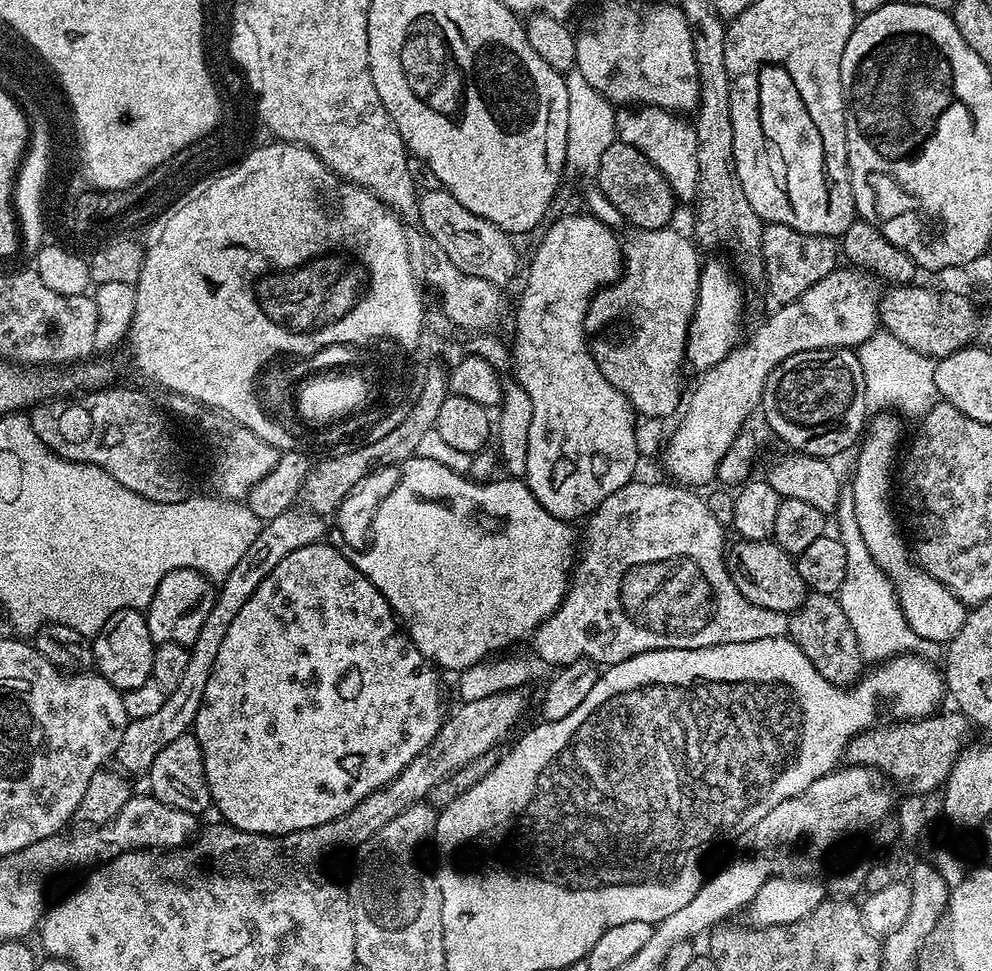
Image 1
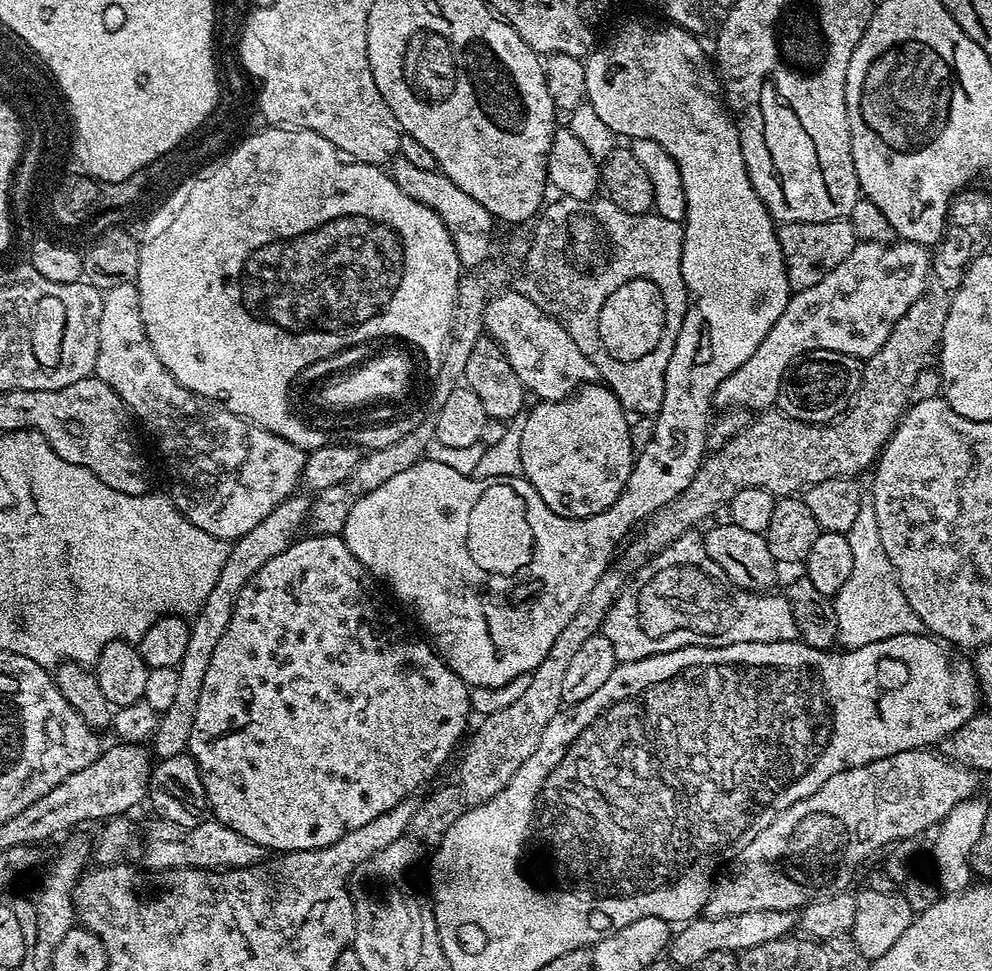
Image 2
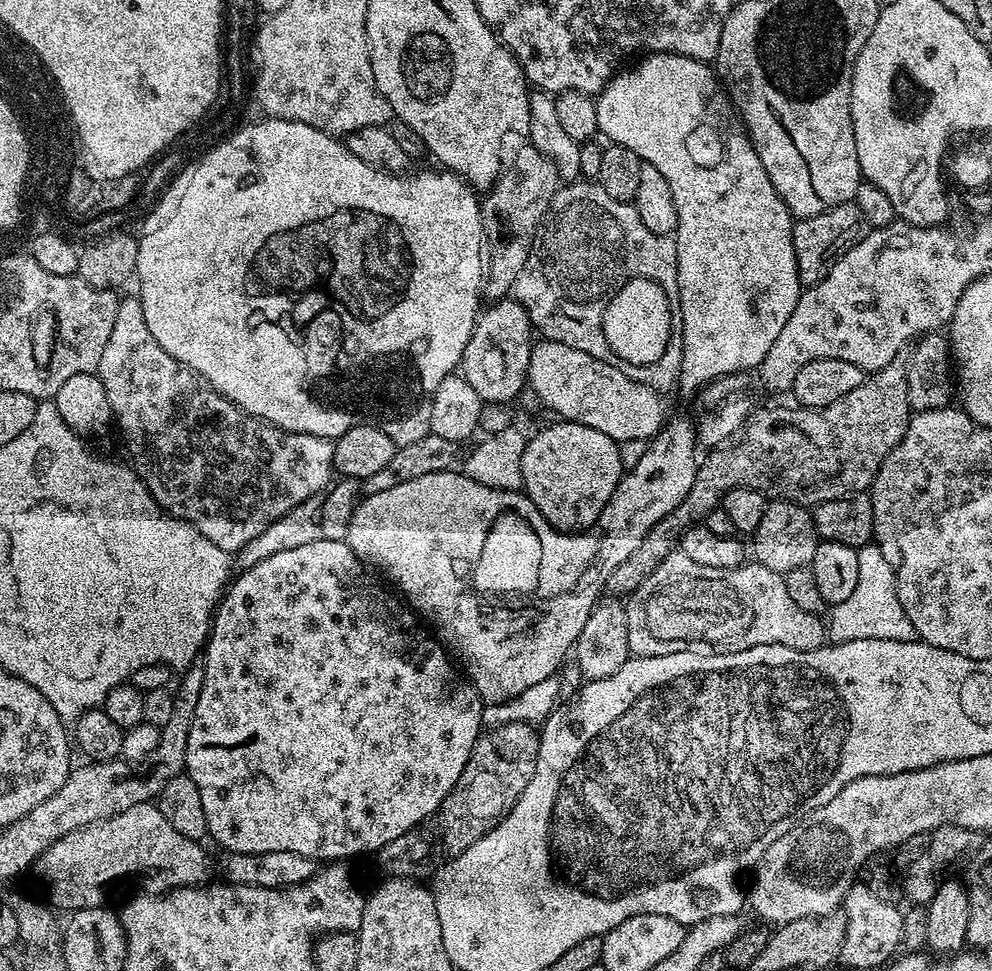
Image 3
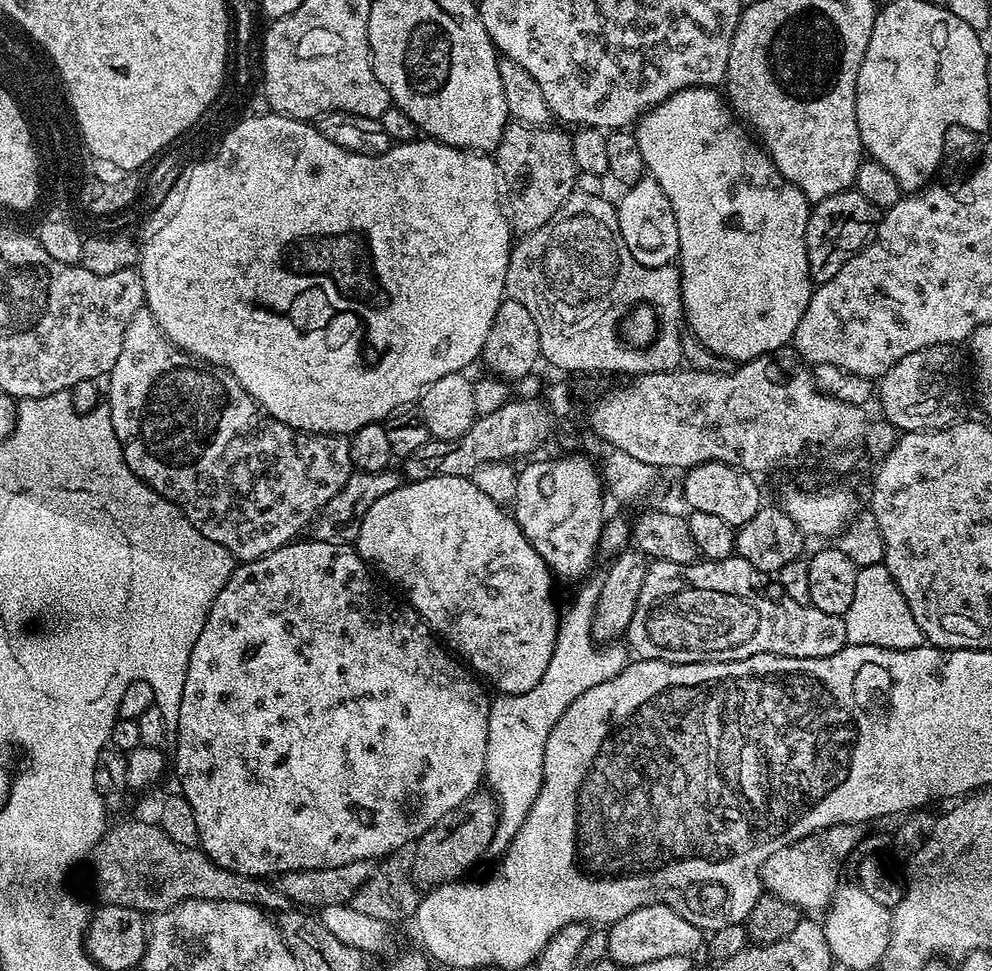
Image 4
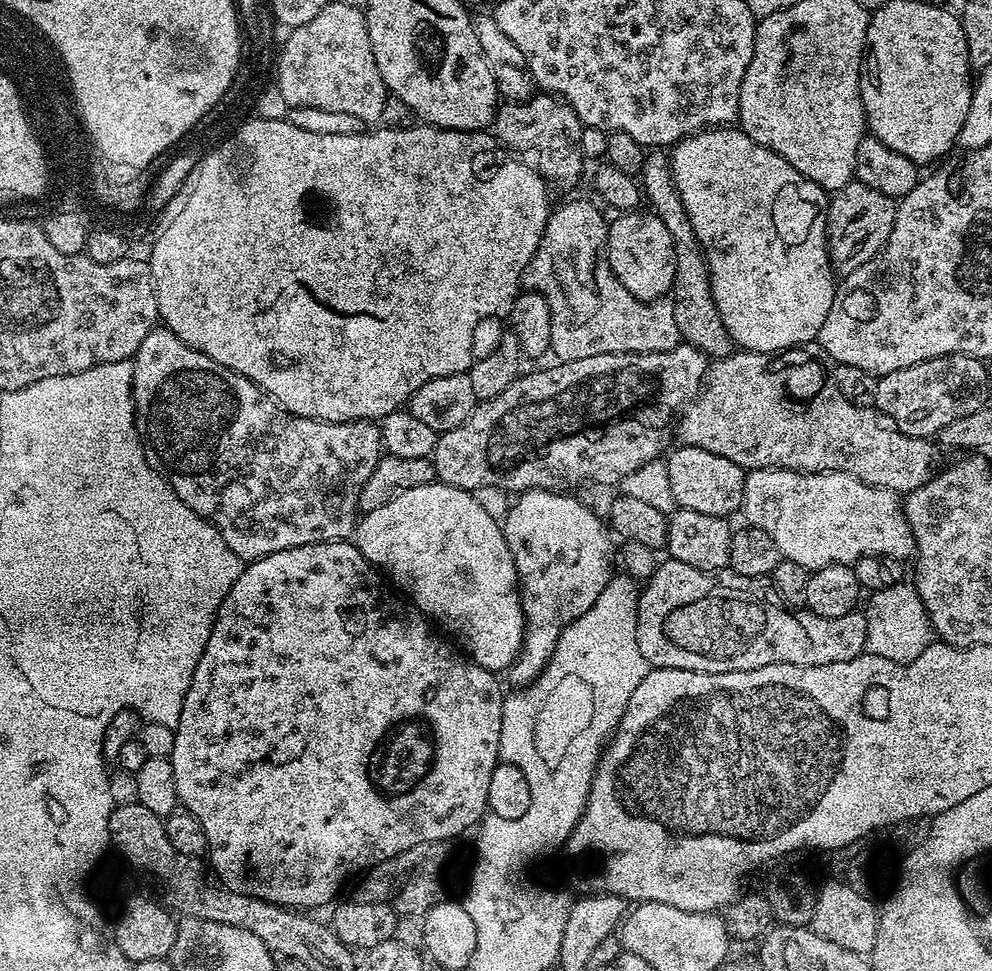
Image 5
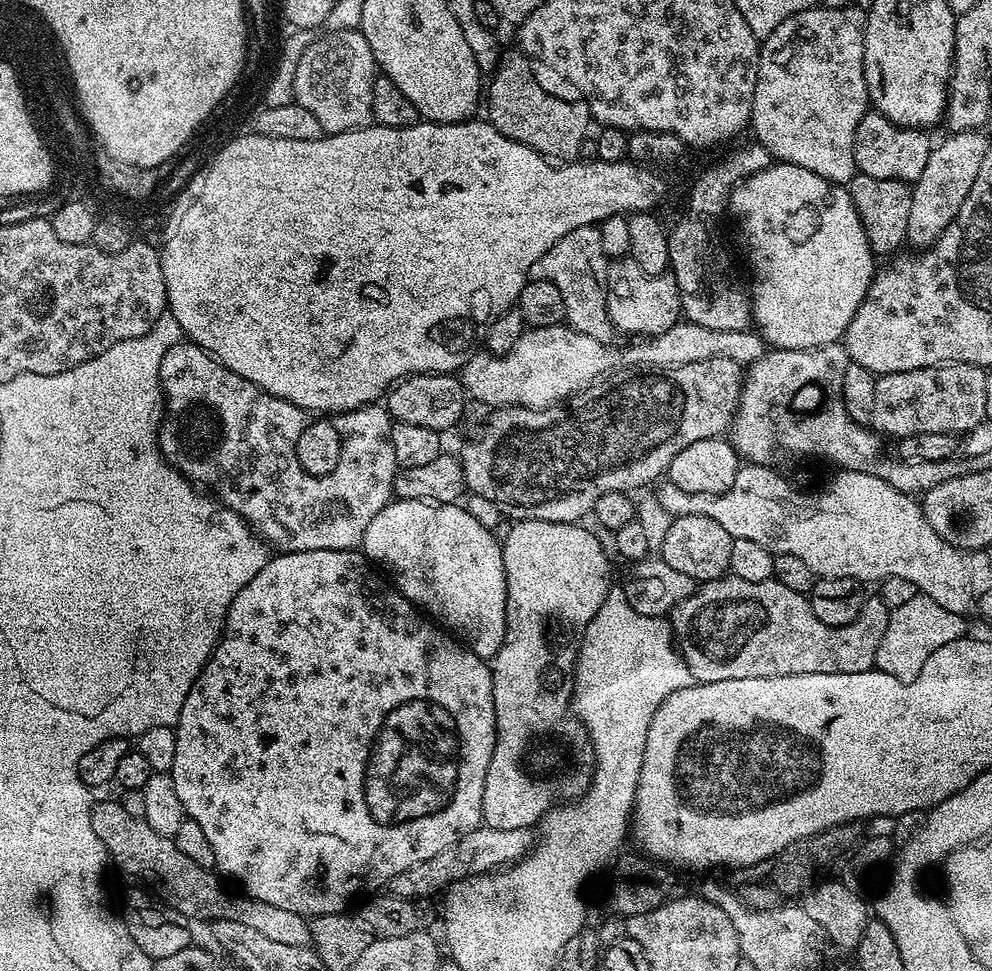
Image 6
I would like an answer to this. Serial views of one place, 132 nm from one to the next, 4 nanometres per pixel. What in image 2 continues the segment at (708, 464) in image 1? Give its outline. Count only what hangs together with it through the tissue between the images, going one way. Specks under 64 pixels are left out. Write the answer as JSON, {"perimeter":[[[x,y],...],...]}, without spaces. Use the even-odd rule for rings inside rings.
{"perimeter":[[[909,240],[890,244],[857,243],[846,262],[838,262],[818,286],[789,295],[782,318],[770,326],[770,334],[762,338],[762,346],[758,346],[758,350],[754,350],[754,354],[718,386],[715,403],[724,410],[771,409],[788,369],[810,352],[830,350],[854,356],[861,362],[867,360],[882,350],[882,342],[890,338],[894,322],[918,302],[929,271],[930,252],[923,244]]]}

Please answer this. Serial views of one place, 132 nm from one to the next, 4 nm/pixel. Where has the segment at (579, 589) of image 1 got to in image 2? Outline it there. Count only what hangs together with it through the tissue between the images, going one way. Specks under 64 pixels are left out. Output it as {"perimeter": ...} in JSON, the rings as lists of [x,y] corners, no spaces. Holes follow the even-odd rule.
{"perimeter":[[[693,530],[651,557],[625,583],[606,614],[602,635],[614,646],[617,661],[626,664],[679,648],[725,648],[738,642],[790,642],[800,635],[798,622],[794,622],[794,610],[790,610],[787,595],[776,595],[748,592],[733,584],[722,566],[706,554],[701,533]]]}

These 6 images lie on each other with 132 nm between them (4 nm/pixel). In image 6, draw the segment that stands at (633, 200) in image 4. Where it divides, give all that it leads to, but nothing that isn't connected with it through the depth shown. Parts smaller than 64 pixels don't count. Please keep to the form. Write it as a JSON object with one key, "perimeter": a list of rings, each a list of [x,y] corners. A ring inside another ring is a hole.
{"perimeter":[[[616,258],[606,268],[606,303],[617,329],[633,332],[636,338],[651,338],[670,330],[681,319],[680,291],[671,274],[648,276],[630,258]]]}

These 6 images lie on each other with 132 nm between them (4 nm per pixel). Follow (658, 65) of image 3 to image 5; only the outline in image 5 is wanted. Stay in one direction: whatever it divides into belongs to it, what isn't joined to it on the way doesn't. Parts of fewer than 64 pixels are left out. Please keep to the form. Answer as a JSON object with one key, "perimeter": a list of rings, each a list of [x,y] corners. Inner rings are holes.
{"perimeter":[[[721,126],[706,128],[702,132],[695,132],[685,140],[680,140],[670,148],[670,163],[674,186],[682,198],[682,206],[686,206],[686,214],[690,218],[690,226],[694,226],[694,234],[698,242],[704,247],[704,257],[708,263],[708,281],[712,287],[712,298],[726,330],[730,334],[733,345],[745,352],[787,352],[801,346],[808,346],[819,337],[822,322],[826,322],[826,314],[830,314],[830,306],[836,297],[838,287],[837,277],[832,277],[834,265],[828,257],[828,222],[826,209],[830,199],[829,193],[819,188],[810,178],[798,174],[786,158],[774,154],[766,146],[754,142],[736,126]]]}

